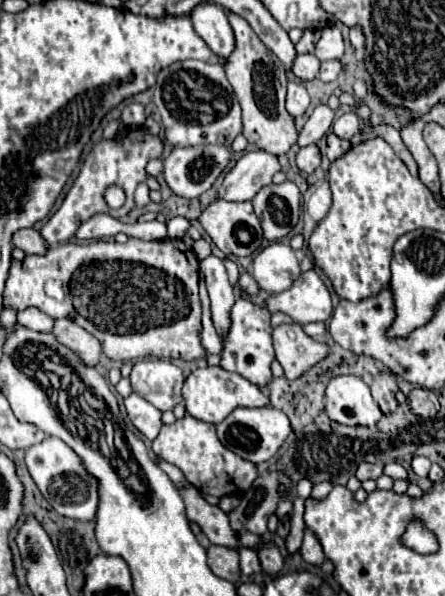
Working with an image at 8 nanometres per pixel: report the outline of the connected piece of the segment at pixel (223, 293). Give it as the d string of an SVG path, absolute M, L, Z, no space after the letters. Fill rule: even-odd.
M209 255L199 263L199 271L205 277L207 291L211 297L211 313L213 313L213 323L219 335L227 333L229 329L229 311L231 305L235 303L233 295L233 285L227 279L225 265L219 257Z

